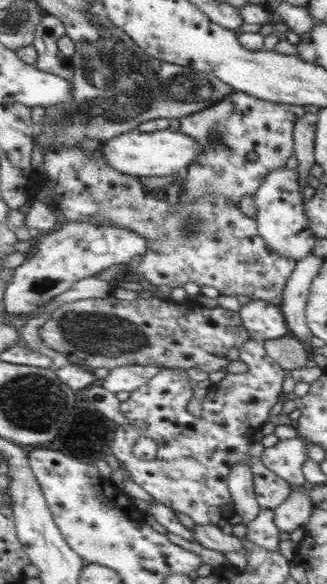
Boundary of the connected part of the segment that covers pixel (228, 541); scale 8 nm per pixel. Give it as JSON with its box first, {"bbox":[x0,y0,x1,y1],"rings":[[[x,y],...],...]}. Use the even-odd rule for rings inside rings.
{"bbox":[193,525,249,557],"rings":[[[196,525],[193,533],[195,541],[204,548],[213,549],[222,554],[240,552],[245,557],[249,555],[242,539],[234,537],[233,534],[226,535],[215,525]]]}

